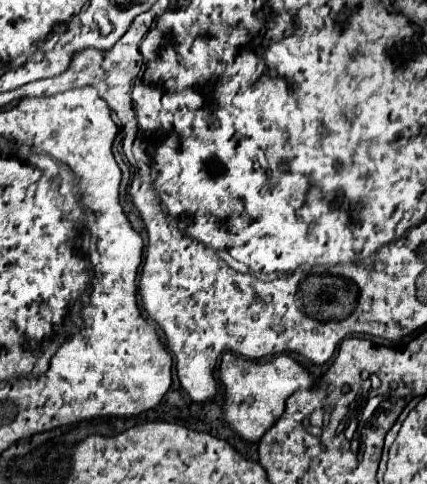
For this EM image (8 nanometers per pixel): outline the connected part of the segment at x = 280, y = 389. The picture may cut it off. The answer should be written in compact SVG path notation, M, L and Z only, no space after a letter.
M225 353L219 367L219 379L225 387L225 421L247 441L257 441L285 409L287 397L297 389L315 385L315 377L293 357L279 355L271 361L249 361L235 353Z

